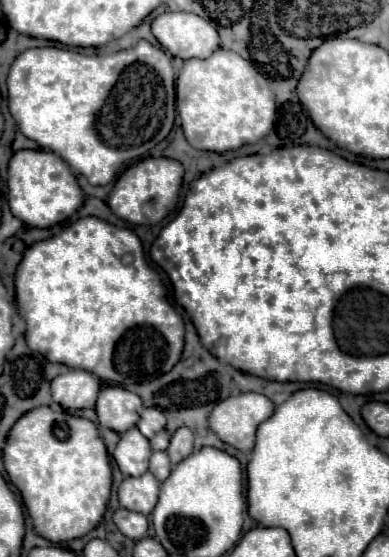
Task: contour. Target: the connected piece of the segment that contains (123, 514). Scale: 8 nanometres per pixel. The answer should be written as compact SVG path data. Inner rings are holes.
M120 508L114 514L114 522L116 522L118 530L132 540L140 540L148 532L148 518L140 512L130 512L126 508Z

